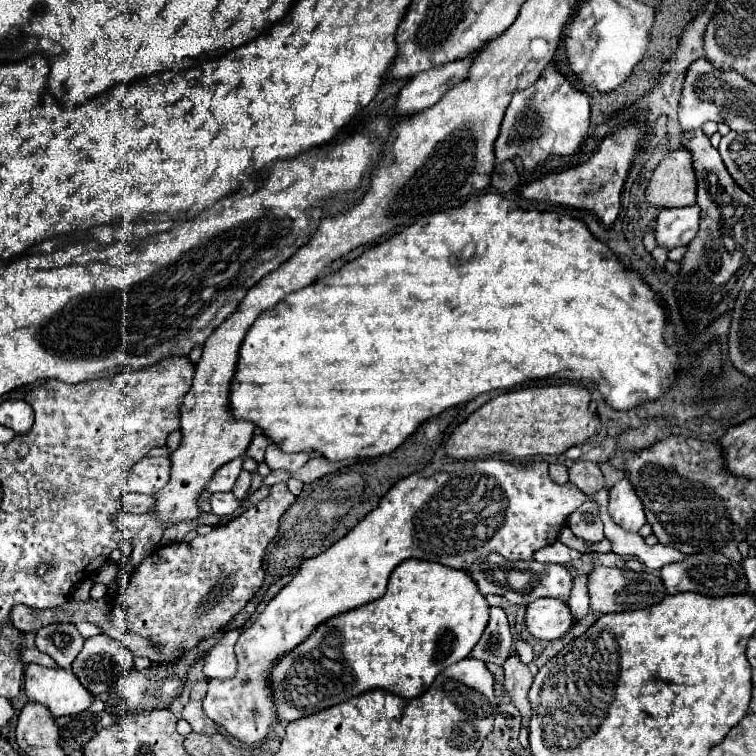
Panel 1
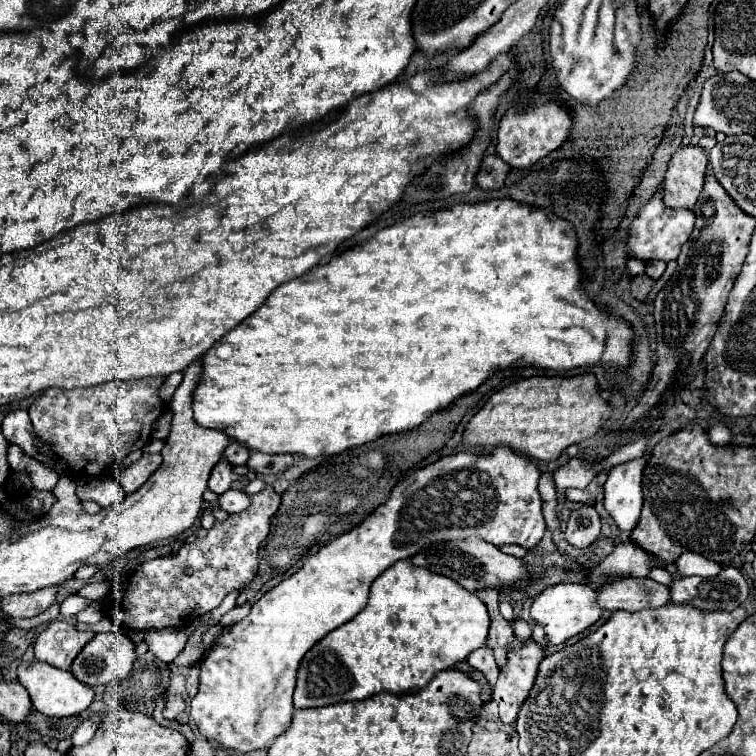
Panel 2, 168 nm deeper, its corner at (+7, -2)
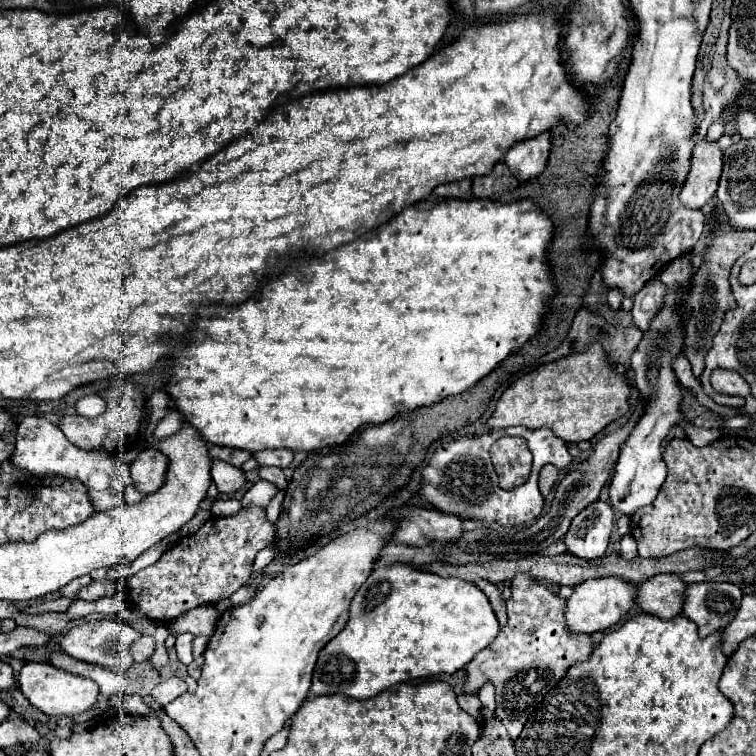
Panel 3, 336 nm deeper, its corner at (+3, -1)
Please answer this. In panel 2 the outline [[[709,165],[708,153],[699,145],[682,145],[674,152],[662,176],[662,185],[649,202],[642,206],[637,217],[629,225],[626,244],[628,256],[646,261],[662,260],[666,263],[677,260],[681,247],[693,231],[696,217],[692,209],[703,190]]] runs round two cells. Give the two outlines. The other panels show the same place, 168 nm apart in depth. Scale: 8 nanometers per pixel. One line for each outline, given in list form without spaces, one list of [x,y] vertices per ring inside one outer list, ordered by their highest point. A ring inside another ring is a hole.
[[[682,145],[669,159],[662,176],[662,200],[673,209],[694,209],[709,170],[708,153],[703,148]]]
[[[662,187],[646,202],[639,214],[630,223],[628,229],[628,256],[635,256],[646,261],[676,261],[681,247],[687,242],[695,225],[695,213],[692,209],[673,209],[665,206],[662,200]]]

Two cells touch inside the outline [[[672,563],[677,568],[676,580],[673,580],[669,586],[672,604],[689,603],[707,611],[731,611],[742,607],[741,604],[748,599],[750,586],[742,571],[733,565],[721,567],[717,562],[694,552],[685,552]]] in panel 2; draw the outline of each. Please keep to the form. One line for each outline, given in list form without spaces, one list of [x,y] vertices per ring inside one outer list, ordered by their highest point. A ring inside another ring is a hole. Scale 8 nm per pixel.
[[[685,552],[678,556],[674,562],[677,572],[675,576],[689,577],[702,576],[703,578],[711,578],[717,576],[722,570],[720,564],[704,558],[704,555],[696,554],[694,552]]]
[[[727,565],[711,578],[676,576],[669,586],[670,601],[672,604],[689,603],[707,611],[731,611],[742,607],[750,594],[749,587],[742,571]]]

